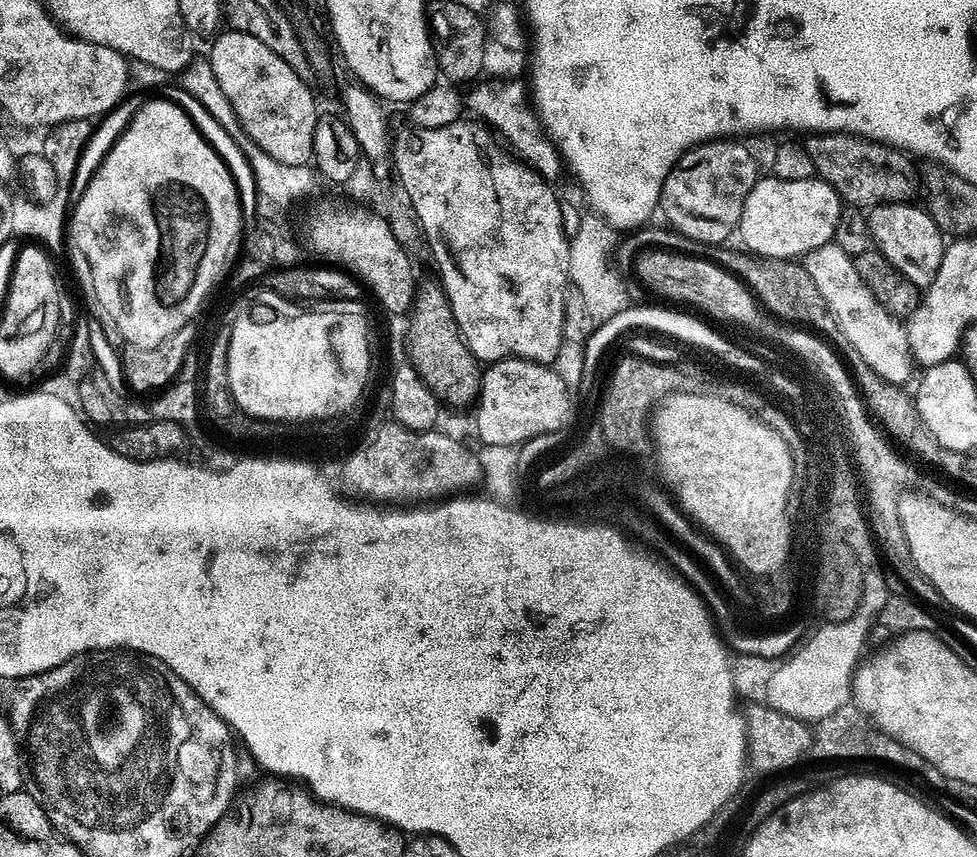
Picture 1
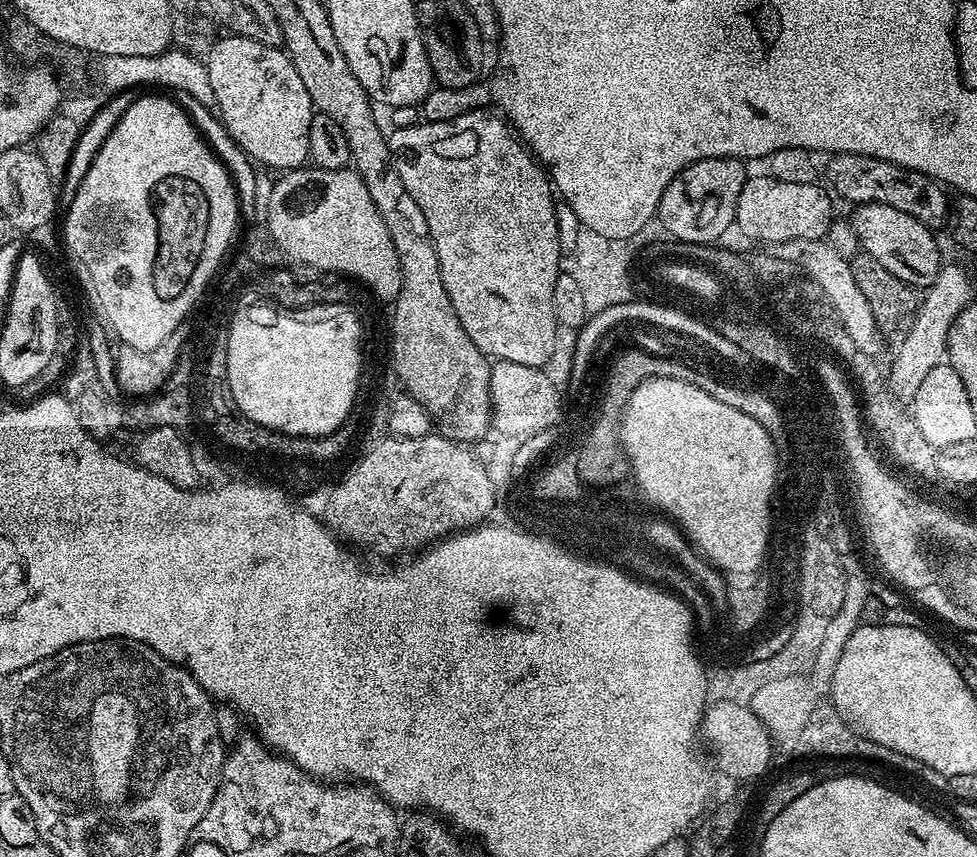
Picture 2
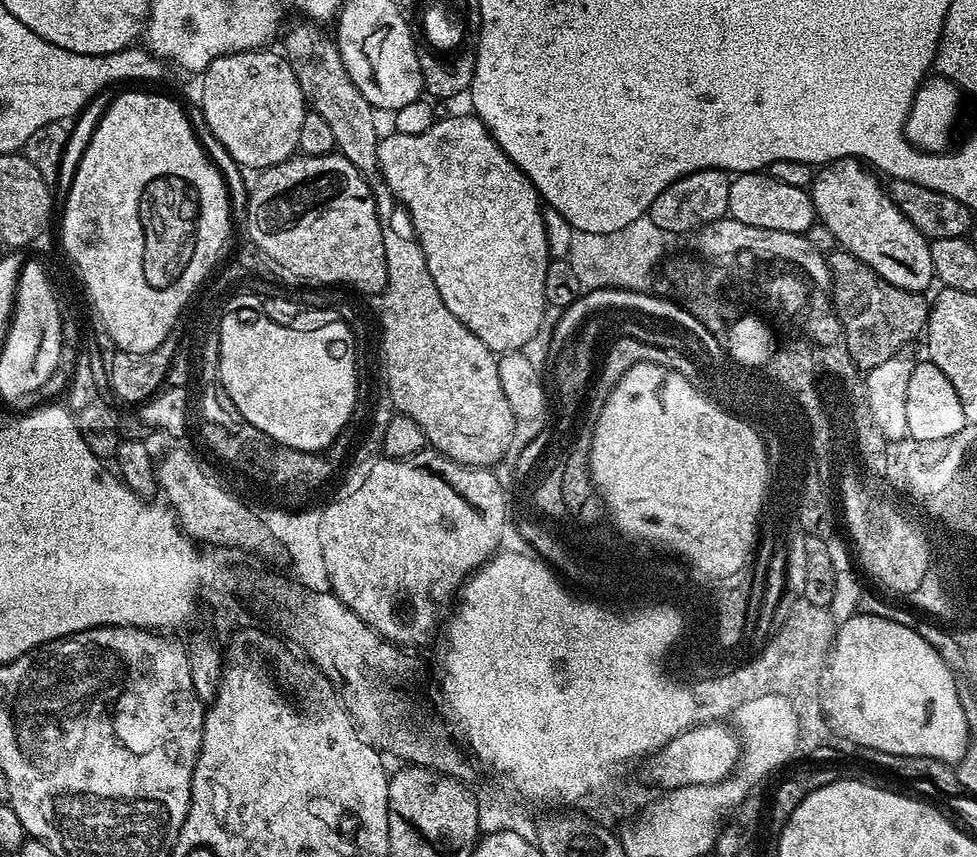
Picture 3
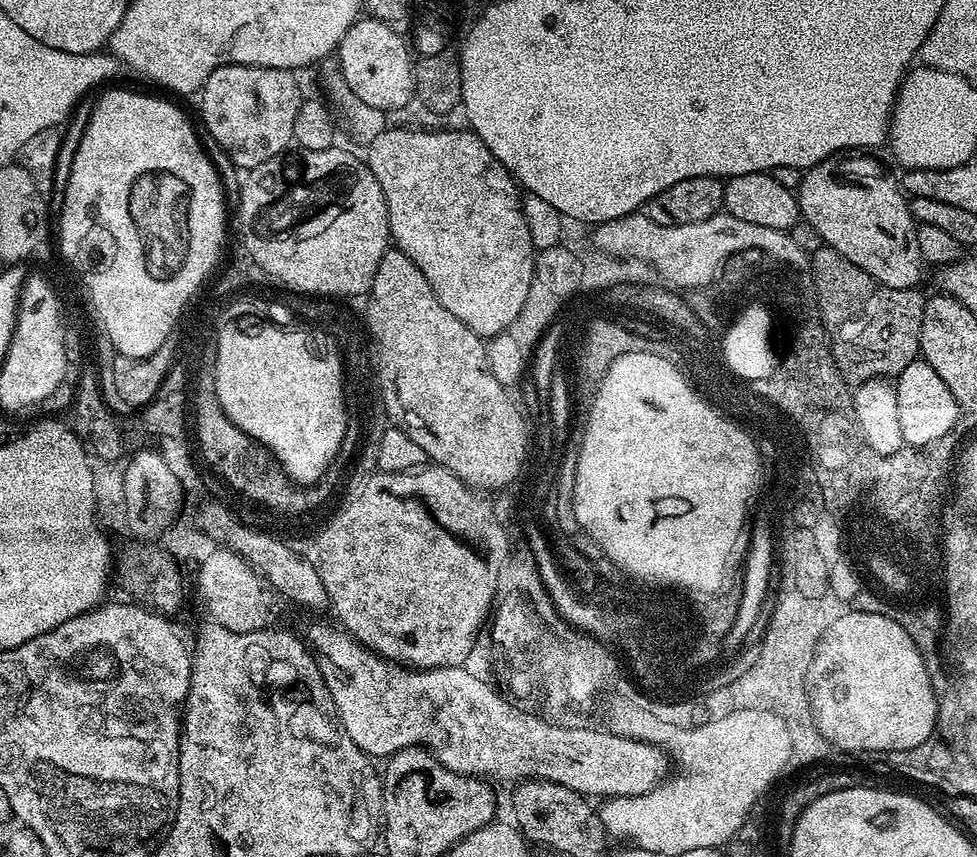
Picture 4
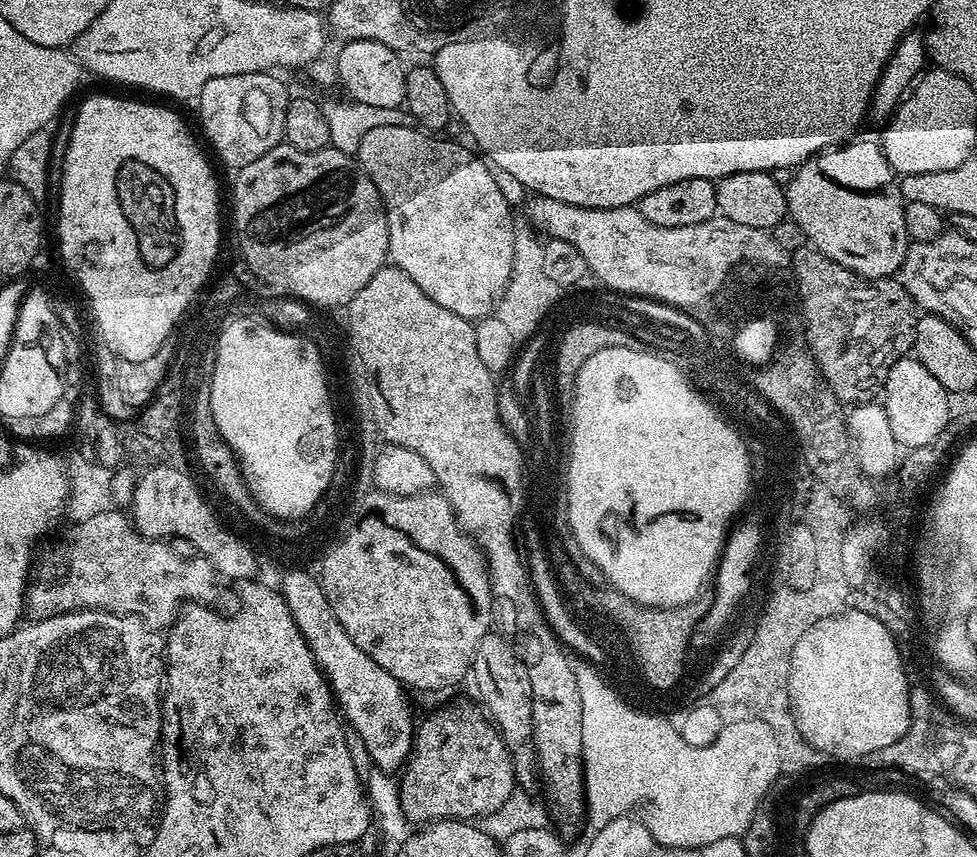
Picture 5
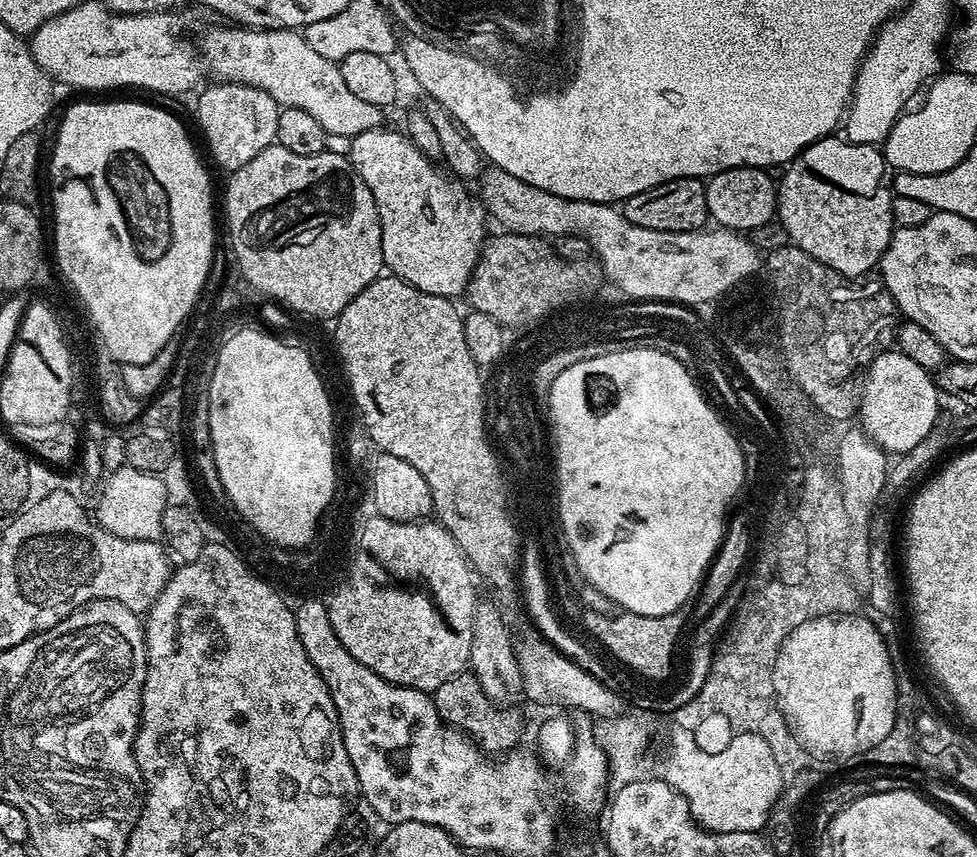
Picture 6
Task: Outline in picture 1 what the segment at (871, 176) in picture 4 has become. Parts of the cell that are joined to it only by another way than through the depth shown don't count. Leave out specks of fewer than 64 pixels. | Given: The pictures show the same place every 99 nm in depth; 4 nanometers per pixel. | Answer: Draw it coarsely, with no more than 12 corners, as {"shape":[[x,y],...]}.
{"shape":[[915,203],[868,212],[873,245],[918,289],[942,266],[945,233]]}

